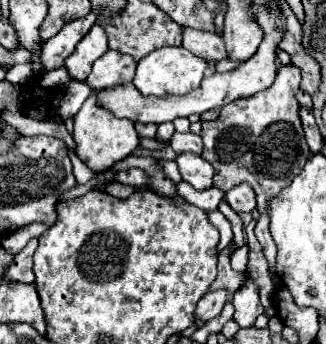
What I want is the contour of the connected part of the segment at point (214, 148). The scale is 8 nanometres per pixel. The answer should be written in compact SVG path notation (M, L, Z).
M292 65L280 67L276 81L266 89L248 99L234 101L220 111L220 117L214 121L202 121L204 151L202 157L216 169L214 187L228 191L238 183L252 185L258 201L260 221L256 223L256 239L262 245L262 251L268 259L268 265L276 265L276 245L272 243L268 231L268 213L266 205L276 197L286 185L292 183L304 163L310 159L310 149L304 139L298 101L294 91L300 87L300 69Z

